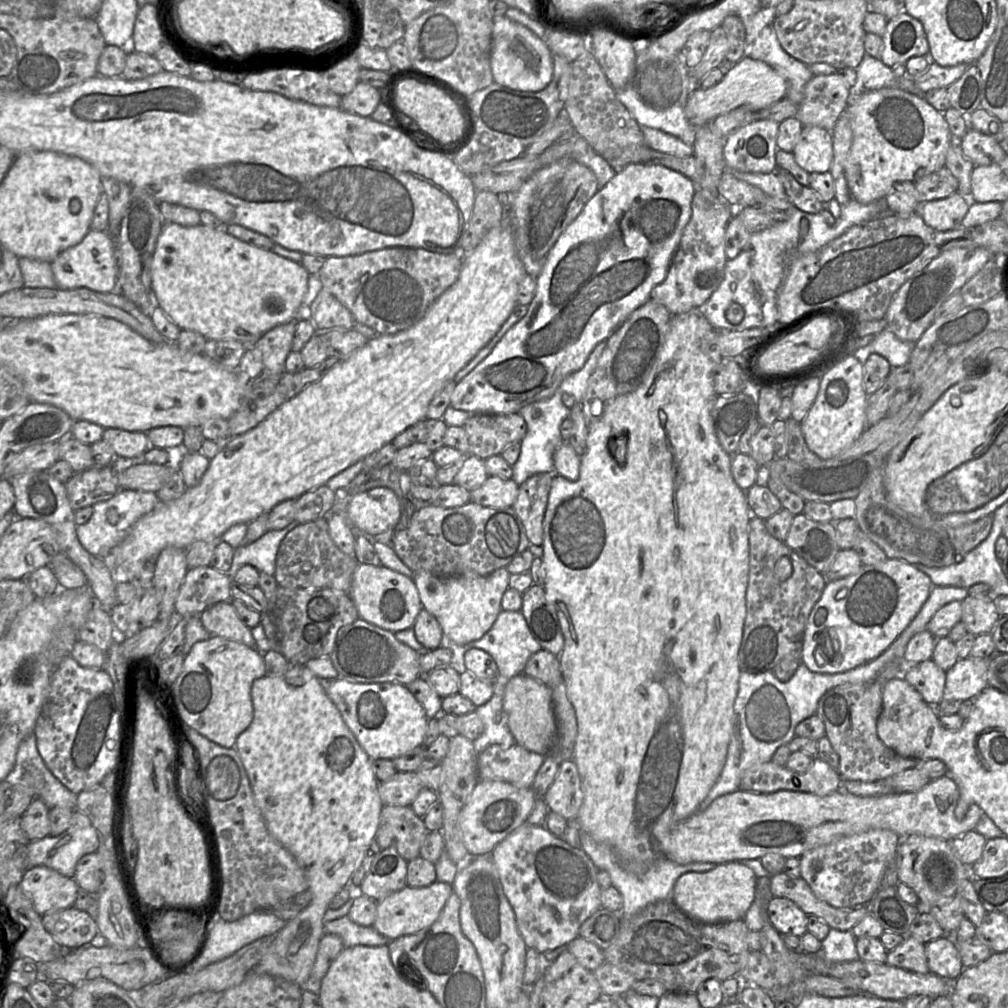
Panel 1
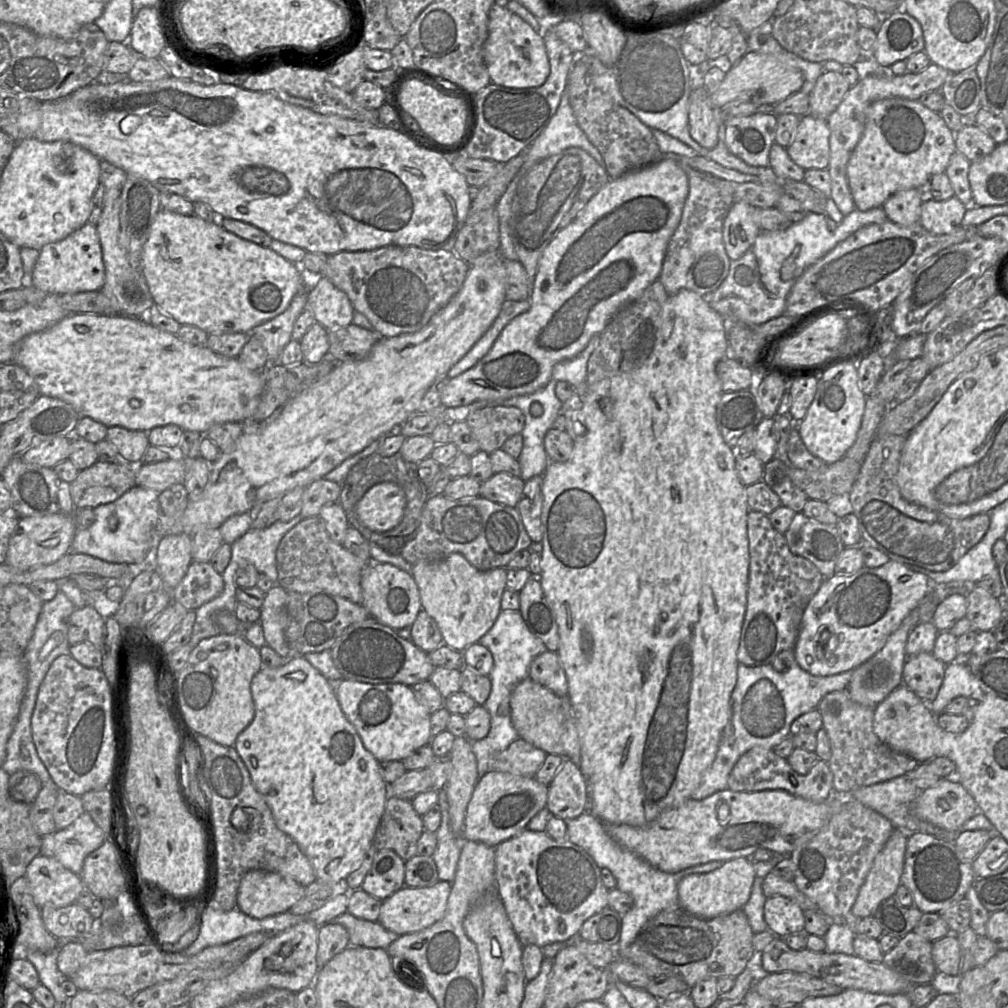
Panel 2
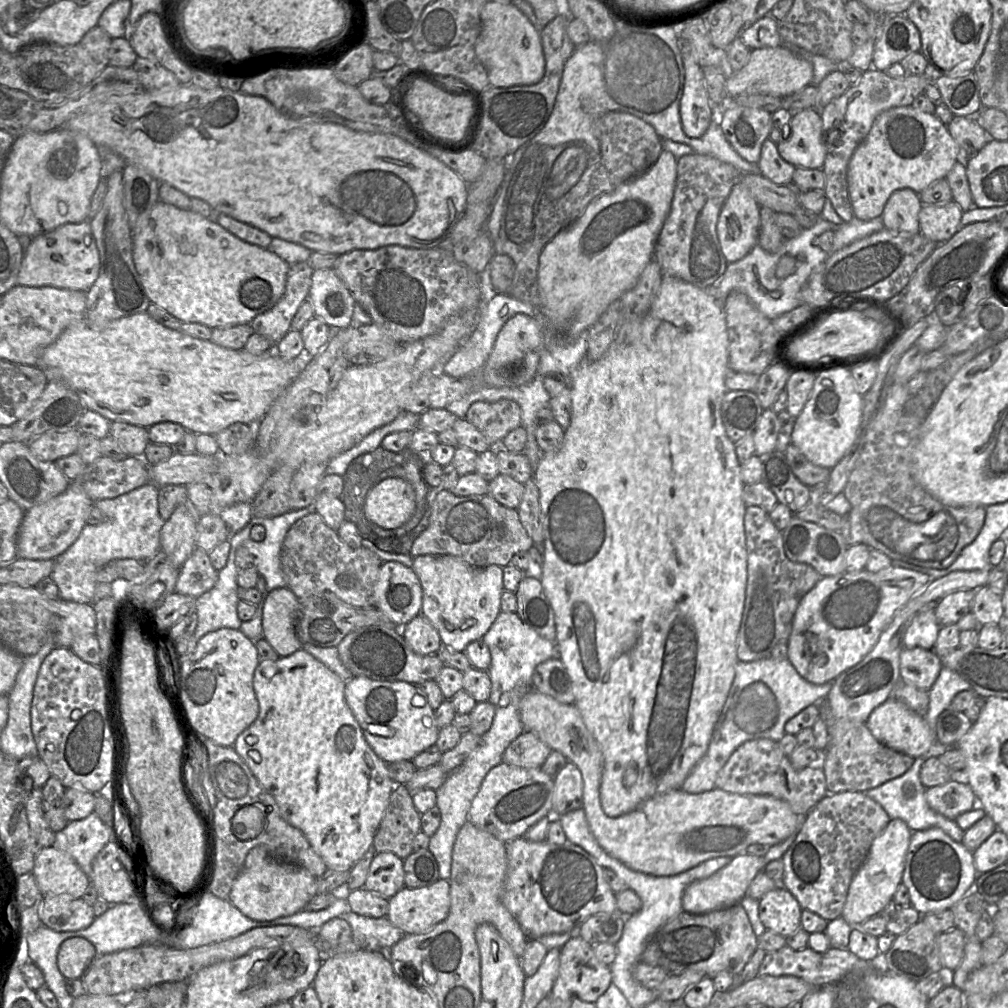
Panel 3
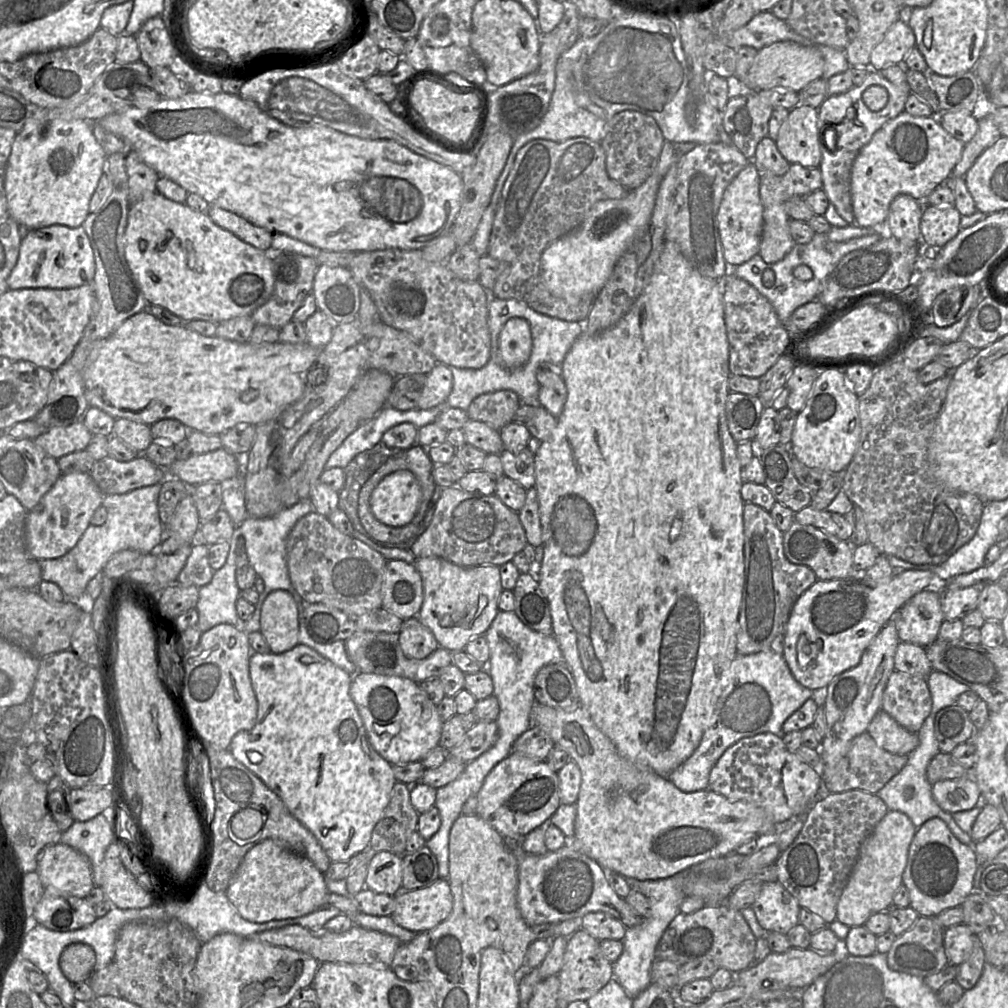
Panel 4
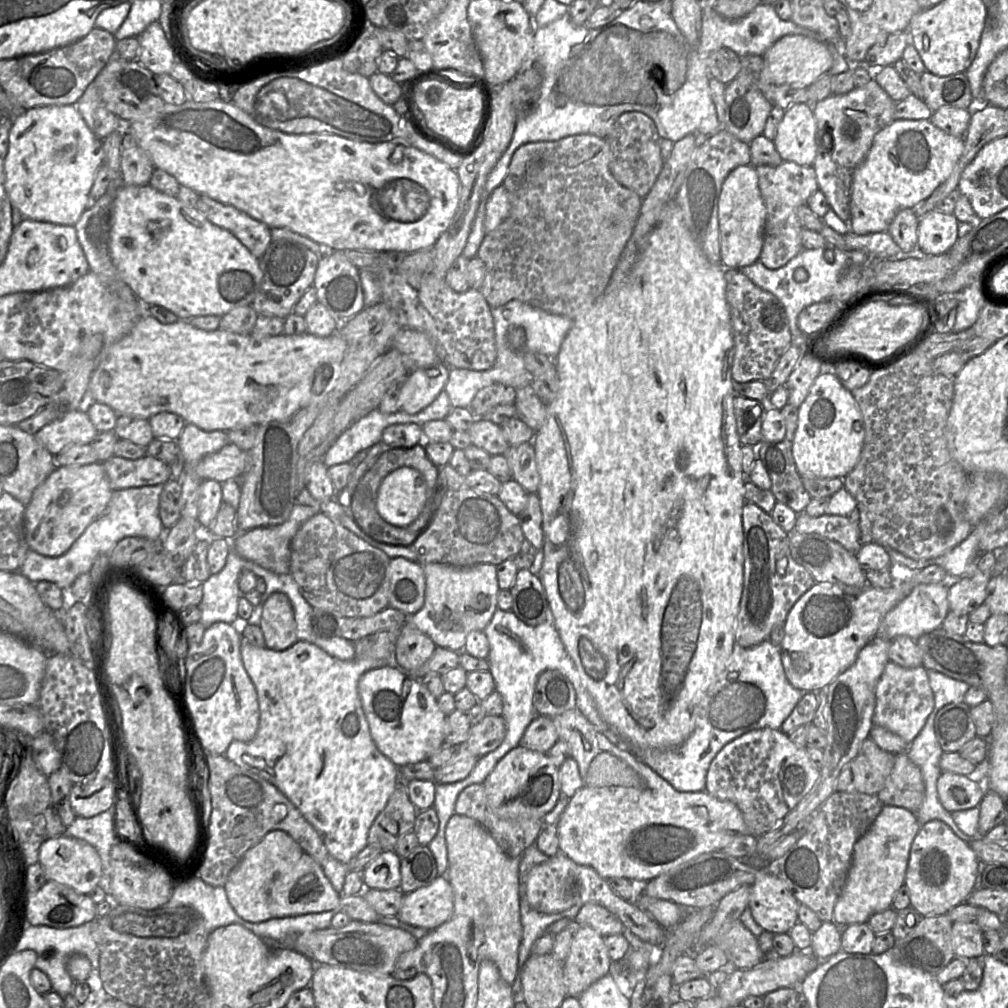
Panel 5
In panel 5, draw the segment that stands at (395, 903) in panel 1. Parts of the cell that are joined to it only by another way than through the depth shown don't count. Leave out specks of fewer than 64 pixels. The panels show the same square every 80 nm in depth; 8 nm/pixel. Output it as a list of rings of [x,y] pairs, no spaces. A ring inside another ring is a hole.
[[[438,875],[430,884],[404,894],[397,918],[406,924],[433,930],[448,921],[454,911],[453,889],[446,876]]]

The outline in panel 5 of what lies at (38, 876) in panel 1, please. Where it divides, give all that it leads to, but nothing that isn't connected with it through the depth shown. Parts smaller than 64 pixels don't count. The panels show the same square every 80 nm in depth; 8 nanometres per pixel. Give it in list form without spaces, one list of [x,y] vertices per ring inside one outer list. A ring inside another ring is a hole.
[[[66,834],[43,842],[39,850],[39,863],[47,881],[65,885],[79,894],[88,895],[98,885],[103,874],[101,859],[96,849],[84,840]]]

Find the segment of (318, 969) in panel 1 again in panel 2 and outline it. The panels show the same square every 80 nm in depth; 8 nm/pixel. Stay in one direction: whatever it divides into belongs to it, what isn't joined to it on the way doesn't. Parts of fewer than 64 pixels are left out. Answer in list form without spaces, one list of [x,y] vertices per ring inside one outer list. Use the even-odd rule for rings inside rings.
[[[328,922],[318,928],[317,964],[319,969],[350,945],[349,933],[341,924]]]

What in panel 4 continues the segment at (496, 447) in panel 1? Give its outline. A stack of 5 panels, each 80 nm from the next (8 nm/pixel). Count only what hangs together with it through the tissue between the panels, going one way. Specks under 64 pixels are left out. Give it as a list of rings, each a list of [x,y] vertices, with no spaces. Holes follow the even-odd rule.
[[[499,390],[479,395],[470,404],[469,420],[481,421],[500,431],[514,421],[521,405],[519,396],[512,390]]]

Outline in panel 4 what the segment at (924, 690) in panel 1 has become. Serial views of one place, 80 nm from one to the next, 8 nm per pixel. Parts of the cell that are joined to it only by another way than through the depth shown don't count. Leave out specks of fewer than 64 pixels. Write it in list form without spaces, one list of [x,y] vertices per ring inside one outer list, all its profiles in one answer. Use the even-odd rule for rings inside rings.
[[[904,641],[897,646],[894,662],[895,670],[926,679],[933,671],[926,648]]]

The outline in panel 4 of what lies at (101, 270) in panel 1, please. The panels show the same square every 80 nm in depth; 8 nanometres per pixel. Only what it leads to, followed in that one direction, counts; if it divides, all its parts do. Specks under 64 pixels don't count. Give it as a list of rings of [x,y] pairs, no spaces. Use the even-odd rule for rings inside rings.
[[[55,224],[40,229],[30,229],[26,237],[21,240],[19,257],[7,279],[7,285],[10,290],[69,289],[92,283],[94,276],[94,254],[84,228]]]

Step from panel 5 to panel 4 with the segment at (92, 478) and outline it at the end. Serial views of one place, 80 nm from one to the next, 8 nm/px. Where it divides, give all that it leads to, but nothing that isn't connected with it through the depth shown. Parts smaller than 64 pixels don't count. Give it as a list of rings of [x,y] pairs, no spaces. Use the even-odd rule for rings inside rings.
[[[90,473],[61,474],[39,503],[27,513],[25,542],[29,556],[37,560],[54,559],[69,552],[90,525],[103,498],[104,494]]]

